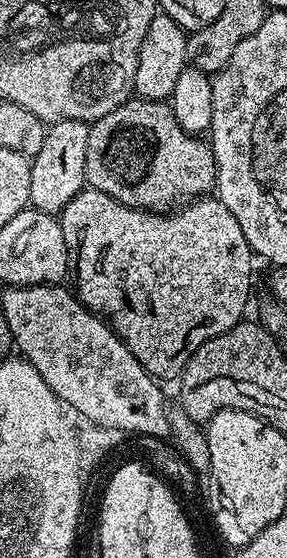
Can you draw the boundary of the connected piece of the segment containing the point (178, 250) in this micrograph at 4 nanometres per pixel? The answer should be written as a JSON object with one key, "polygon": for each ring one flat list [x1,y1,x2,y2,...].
{"polygon":[[85,187,63,208,58,214,59,226,65,235,65,247,67,248,67,264,70,272,75,273,75,285,79,301,90,309,92,313,99,314,104,319,109,319,109,324,119,338,127,344,129,351,145,367,150,377,164,379,163,377,178,378,183,369,189,363,189,359,198,351,206,341,229,331,240,321,244,320,247,309,247,300,251,297,251,261,253,254,245,234,241,232,241,226,237,219,229,212,229,207,221,203,214,196,200,197,198,201,192,201,190,205,184,205,174,211,152,213,150,209,134,209,109,195,105,195,96,189]]}

